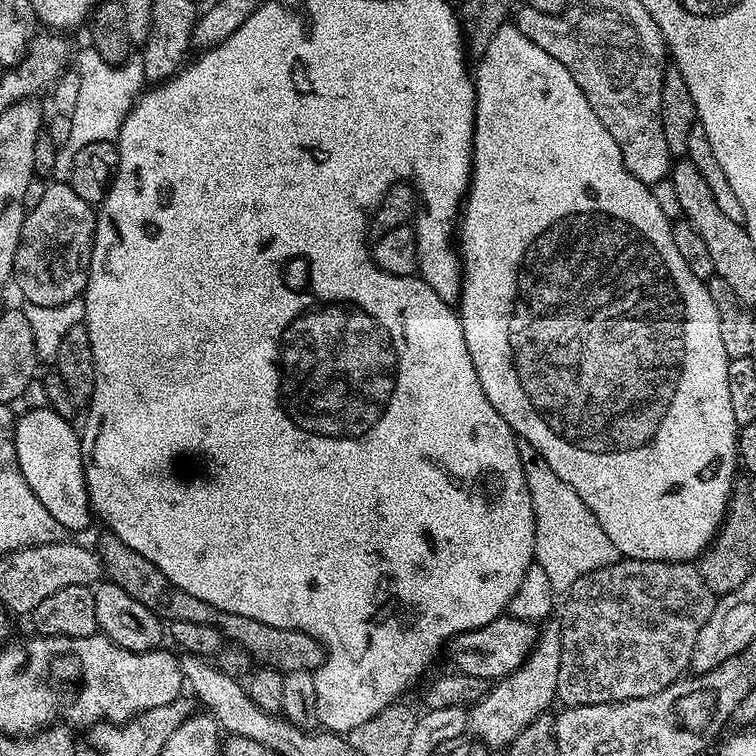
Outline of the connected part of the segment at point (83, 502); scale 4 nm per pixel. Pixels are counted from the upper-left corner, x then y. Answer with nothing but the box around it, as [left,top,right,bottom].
[13,406,94,534]

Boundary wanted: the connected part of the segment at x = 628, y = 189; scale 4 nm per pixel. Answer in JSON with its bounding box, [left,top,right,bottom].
[458,22,738,562]

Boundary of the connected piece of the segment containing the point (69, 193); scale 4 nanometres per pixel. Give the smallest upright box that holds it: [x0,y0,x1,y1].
[12,182,97,307]

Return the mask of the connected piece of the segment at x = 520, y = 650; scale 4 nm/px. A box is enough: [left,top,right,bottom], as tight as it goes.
[450,615,538,682]

